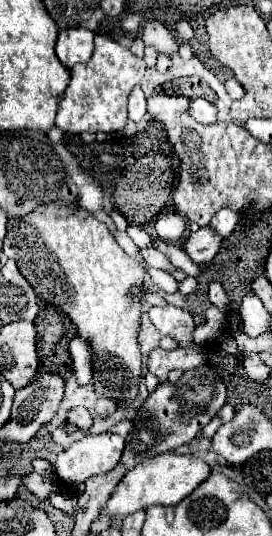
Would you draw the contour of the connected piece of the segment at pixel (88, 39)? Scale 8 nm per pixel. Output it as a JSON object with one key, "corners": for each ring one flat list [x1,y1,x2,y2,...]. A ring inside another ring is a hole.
{"corners":[[84,27,64,29,56,41,56,55,64,67,72,69,76,63,86,63,92,57,94,33]]}

